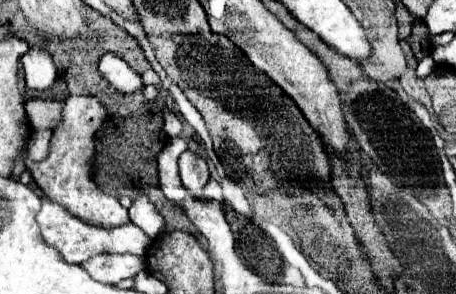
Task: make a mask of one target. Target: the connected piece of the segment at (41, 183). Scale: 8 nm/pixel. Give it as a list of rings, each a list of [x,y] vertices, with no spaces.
[[[67,96],[63,100],[61,124],[53,128],[51,154],[47,156],[47,160],[31,164],[31,176],[49,200],[61,204],[79,220],[99,228],[117,228],[129,222],[127,208],[123,208],[117,198],[107,196],[95,186],[87,164],[93,158],[93,136],[97,128],[101,128],[108,121],[108,116],[107,110],[97,102],[97,98]]]

